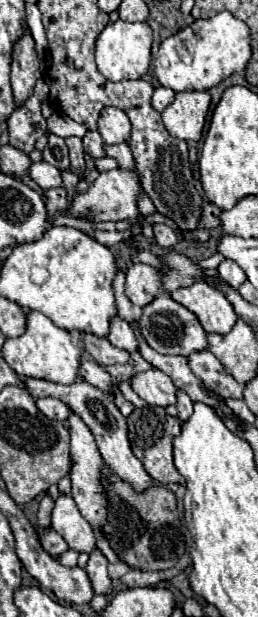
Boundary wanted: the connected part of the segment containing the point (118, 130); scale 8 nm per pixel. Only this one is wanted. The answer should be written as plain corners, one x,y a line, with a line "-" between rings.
104,108
98,118
98,132
104,144
120,144
130,138
130,120
120,108

